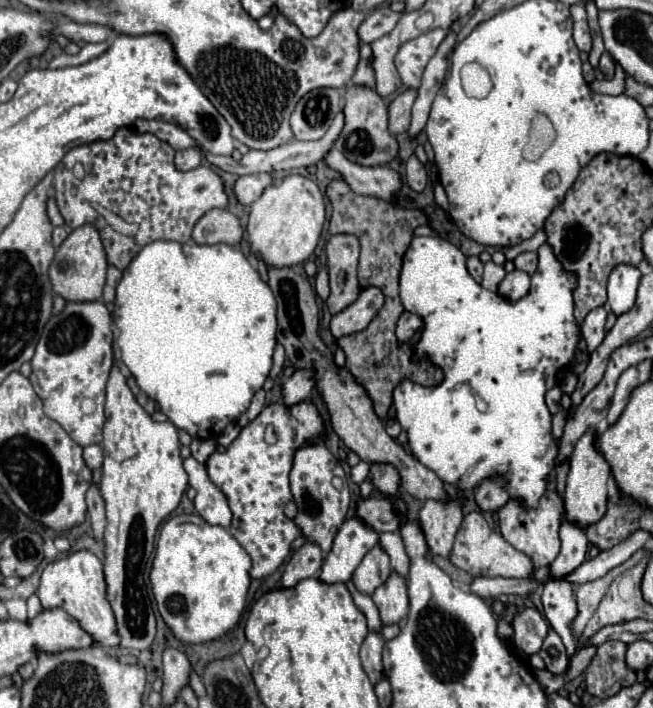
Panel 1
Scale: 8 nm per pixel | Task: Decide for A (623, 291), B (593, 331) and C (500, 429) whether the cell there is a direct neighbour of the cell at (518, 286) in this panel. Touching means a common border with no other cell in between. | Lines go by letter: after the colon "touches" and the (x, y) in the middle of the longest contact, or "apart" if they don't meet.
A: apart
B: apart
C: touches (518, 298)

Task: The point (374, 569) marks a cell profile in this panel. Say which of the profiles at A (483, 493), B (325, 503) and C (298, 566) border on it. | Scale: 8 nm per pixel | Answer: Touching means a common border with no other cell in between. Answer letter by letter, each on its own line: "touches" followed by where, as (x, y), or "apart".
A: apart
B: apart
C: apart

